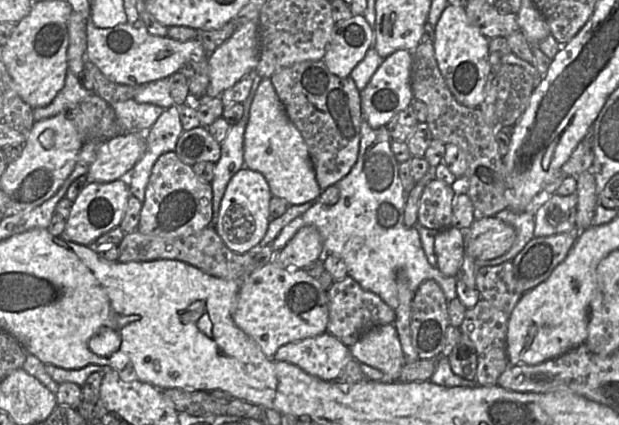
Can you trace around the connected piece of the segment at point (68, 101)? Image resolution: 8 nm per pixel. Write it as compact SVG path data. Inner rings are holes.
M68 70L65 85L53 101L48 106L33 110L34 120L37 122L63 112L68 112L91 95L96 94L93 91L85 89L80 84L78 78Z

